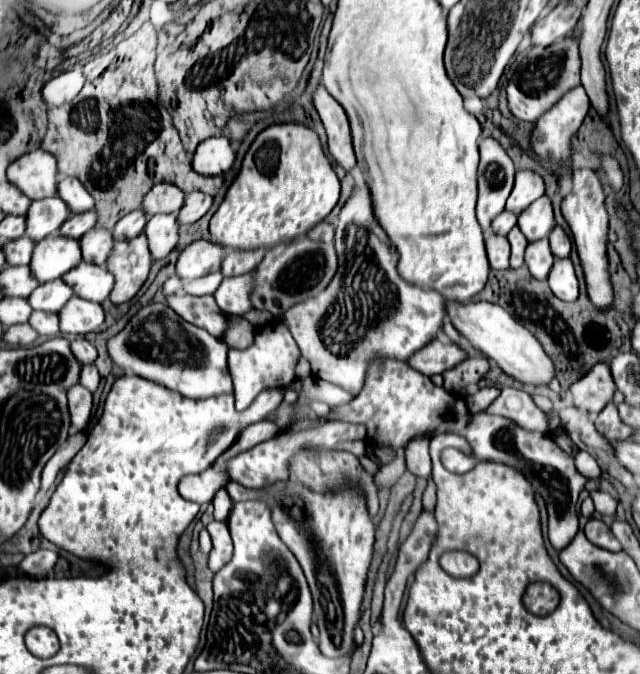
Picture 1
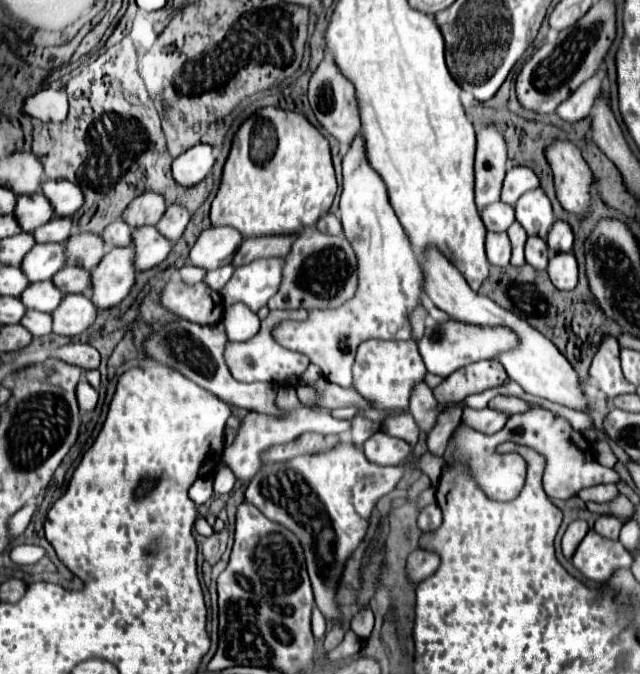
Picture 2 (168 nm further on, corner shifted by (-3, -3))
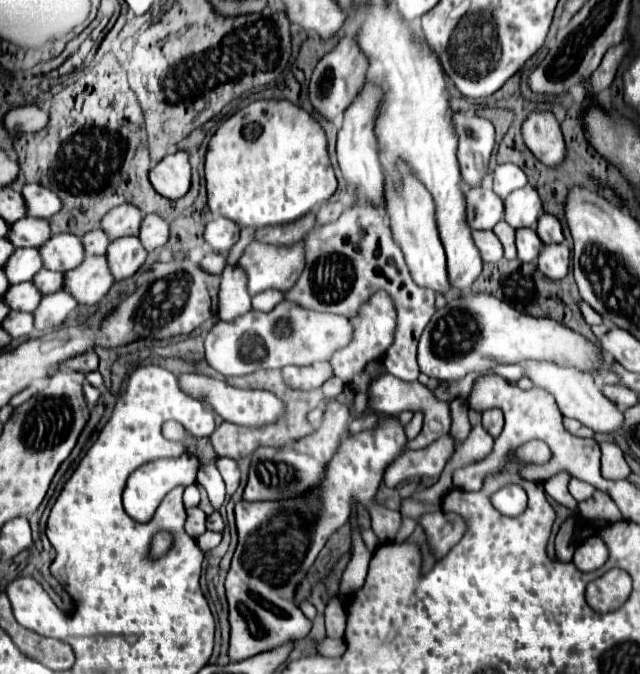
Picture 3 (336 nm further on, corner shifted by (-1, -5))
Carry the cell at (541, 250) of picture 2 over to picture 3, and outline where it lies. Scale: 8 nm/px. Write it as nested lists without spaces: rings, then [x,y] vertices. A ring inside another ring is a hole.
[[[517,230],[517,256],[521,262],[535,262],[541,250],[543,242],[535,230]]]

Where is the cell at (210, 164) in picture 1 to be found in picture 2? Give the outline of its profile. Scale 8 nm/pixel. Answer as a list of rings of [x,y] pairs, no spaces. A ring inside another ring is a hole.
[[[197,144],[173,160],[171,176],[177,184],[191,188],[211,172],[213,164],[215,164],[215,156],[211,146]]]

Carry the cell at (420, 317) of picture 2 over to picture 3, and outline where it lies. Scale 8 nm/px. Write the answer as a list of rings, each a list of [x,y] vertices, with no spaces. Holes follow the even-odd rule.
[[[347,208],[337,222],[315,226],[305,236],[305,268],[295,286],[285,292],[285,300],[317,312],[353,316],[373,290],[387,290],[397,302],[397,338],[383,356],[385,368],[403,382],[415,382],[419,376],[417,342],[435,312],[435,294],[415,286],[401,248],[393,242],[391,230],[377,210]]]

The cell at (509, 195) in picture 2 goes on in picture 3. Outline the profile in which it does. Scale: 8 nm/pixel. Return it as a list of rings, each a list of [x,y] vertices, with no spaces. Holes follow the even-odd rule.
[[[501,164],[493,172],[493,192],[503,200],[527,184],[527,174],[515,164]]]

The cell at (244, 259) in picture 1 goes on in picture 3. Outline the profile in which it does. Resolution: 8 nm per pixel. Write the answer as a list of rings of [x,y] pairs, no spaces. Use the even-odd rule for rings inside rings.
[[[315,214],[309,218],[301,218],[301,222],[293,222],[293,226],[267,226],[265,230],[255,232],[255,240],[273,246],[293,246],[315,226]]]

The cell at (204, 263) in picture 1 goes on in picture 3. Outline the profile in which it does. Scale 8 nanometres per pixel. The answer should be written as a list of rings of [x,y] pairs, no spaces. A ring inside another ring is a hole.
[[[215,218],[205,226],[203,238],[217,254],[229,254],[233,244],[239,240],[241,228],[235,222],[229,222],[227,218]]]

